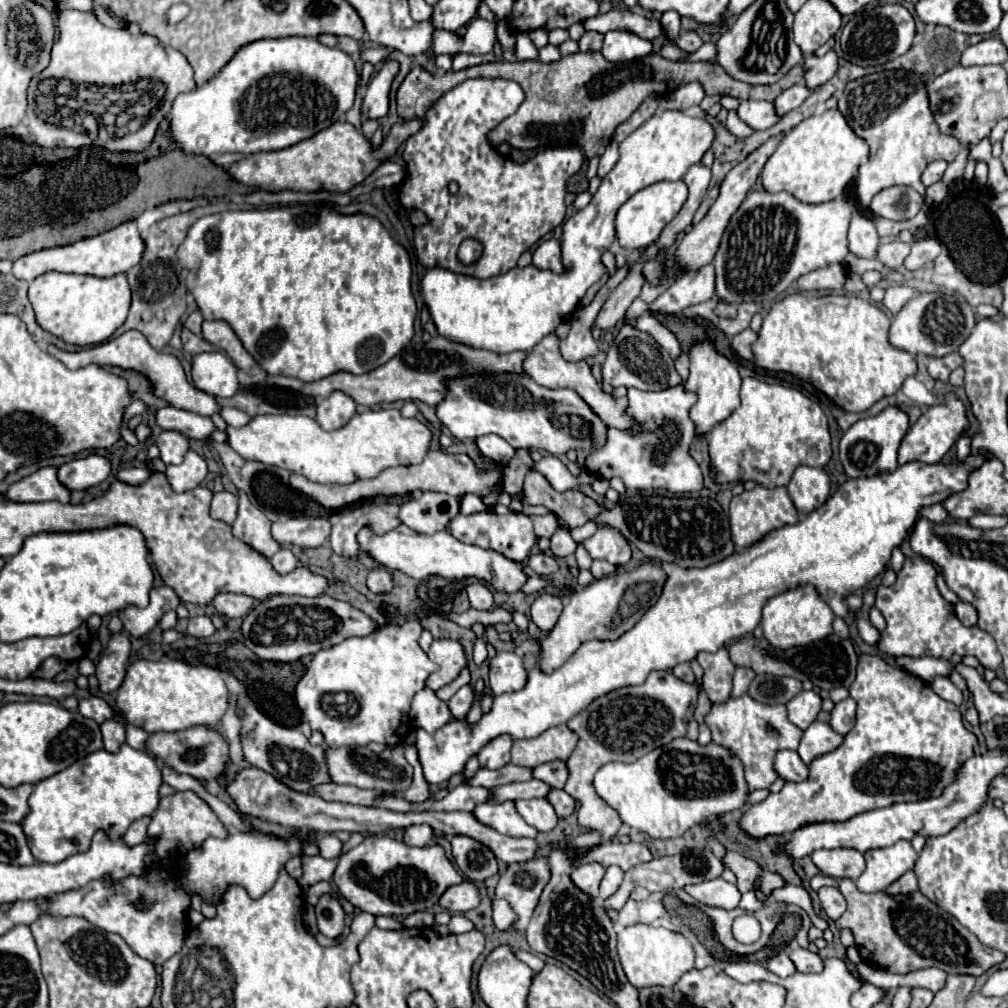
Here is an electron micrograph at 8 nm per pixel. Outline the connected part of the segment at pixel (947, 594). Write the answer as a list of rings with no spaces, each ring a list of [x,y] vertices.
[[[938,574],[936,577],[936,584],[937,587],[941,593],[941,595],[944,597],[945,600],[950,602],[951,604],[955,605],[959,598],[958,596],[948,588],[943,576],[941,574]]]

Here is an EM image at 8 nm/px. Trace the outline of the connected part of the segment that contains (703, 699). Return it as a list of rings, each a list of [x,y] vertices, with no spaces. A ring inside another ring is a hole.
[[[700,690],[698,704],[696,704],[696,712],[694,712],[694,718],[696,718],[696,722],[698,722],[698,724],[702,724],[702,722],[704,722],[704,716],[710,712],[710,708],[712,708],[712,702],[708,700],[706,692],[704,692],[704,690]]]

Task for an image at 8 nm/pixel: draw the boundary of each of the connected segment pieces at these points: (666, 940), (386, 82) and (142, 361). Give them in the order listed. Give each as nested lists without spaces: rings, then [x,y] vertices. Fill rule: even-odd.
[[[632,924],[618,932],[618,956],[626,978],[632,986],[672,986],[678,978],[694,968],[694,946],[688,936],[668,928],[654,928],[648,924]]]
[[[388,60],[384,62],[382,70],[372,78],[368,84],[368,92],[362,102],[362,114],[364,118],[370,120],[380,120],[388,114],[388,94],[390,94],[390,84],[398,72],[398,62]]]
[[[134,330],[130,332],[124,332],[122,336],[118,338],[112,338],[110,342],[102,342],[94,348],[84,348],[84,350],[78,350],[78,352],[64,352],[60,348],[56,348],[54,344],[48,344],[48,352],[52,356],[56,356],[62,364],[66,364],[68,368],[76,370],[76,368],[82,368],[86,364],[100,364],[100,366],[120,366],[120,368],[132,368],[132,370],[138,370],[142,374],[146,374],[152,384],[154,384],[154,392],[158,396],[162,396],[164,400],[168,400],[170,406],[174,408],[182,408],[182,410],[188,410],[188,412],[194,412],[194,414],[202,414],[202,416],[212,416],[214,412],[220,410],[220,406],[216,404],[214,396],[194,388],[186,378],[184,378],[184,370],[178,362],[176,356],[172,354],[166,354],[166,352],[158,352],[154,350],[152,346],[148,346],[146,340],[128,340],[128,336],[134,334]]]

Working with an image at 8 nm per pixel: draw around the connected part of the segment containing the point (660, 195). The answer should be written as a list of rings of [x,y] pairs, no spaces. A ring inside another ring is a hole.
[[[664,180],[636,192],[626,204],[622,204],[616,216],[616,236],[620,246],[628,250],[636,250],[656,242],[662,228],[680,212],[686,198],[688,198],[688,186],[684,184],[684,180],[676,180],[676,182]]]

